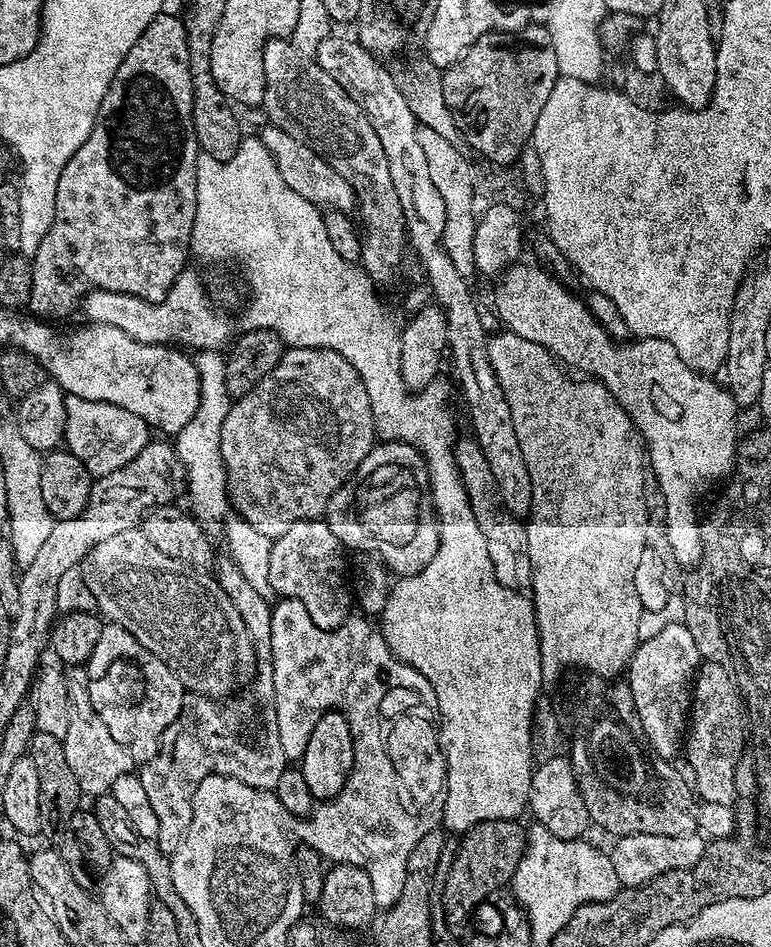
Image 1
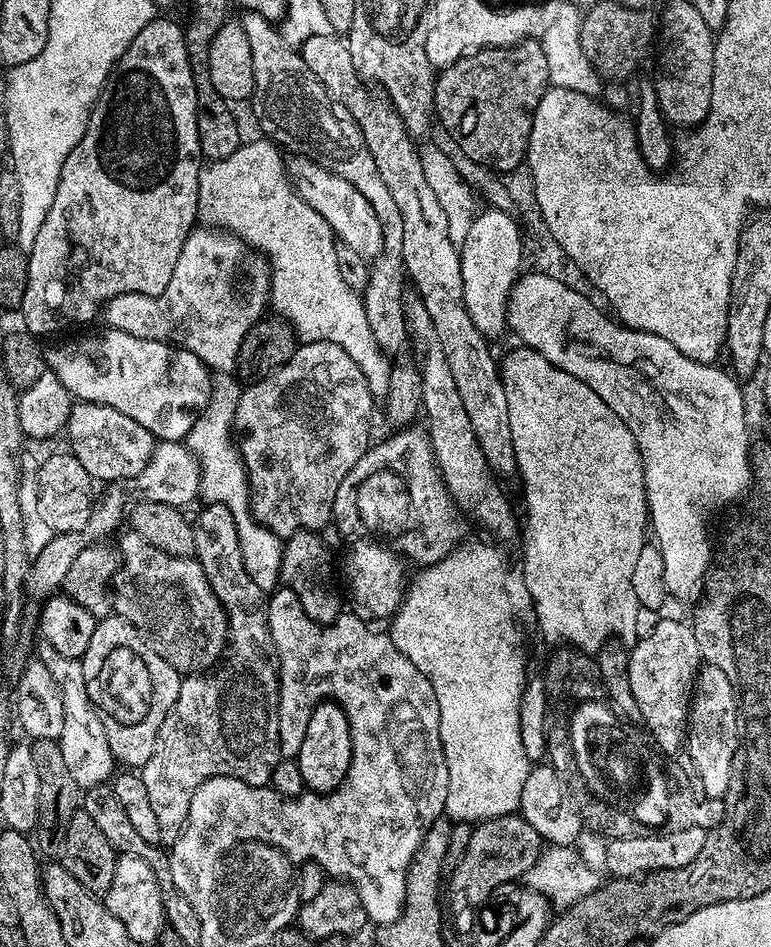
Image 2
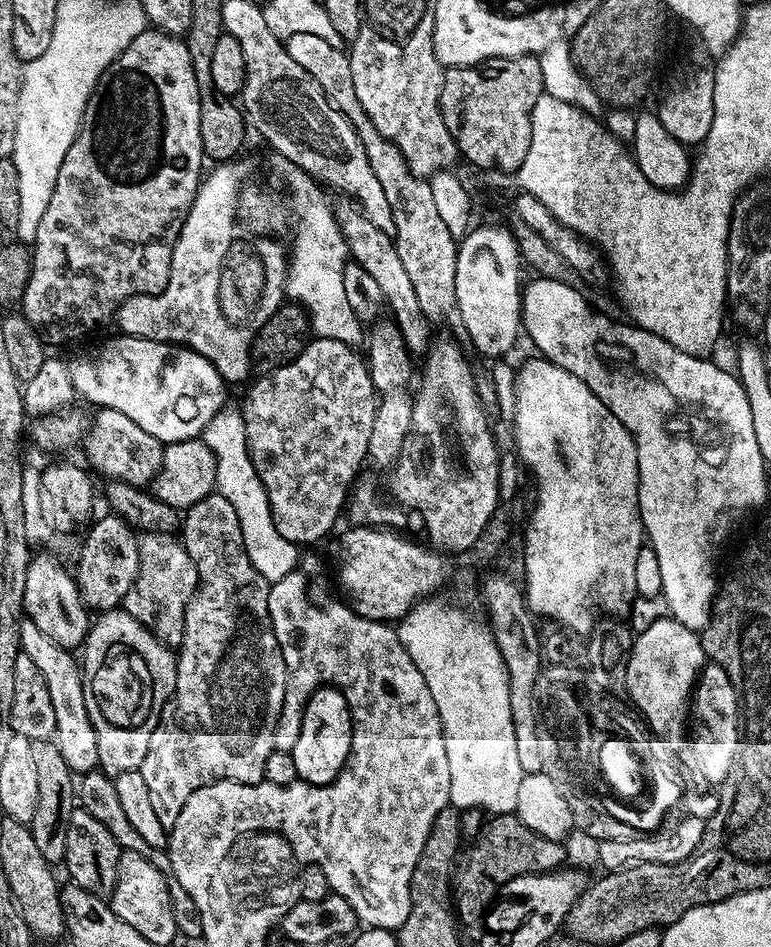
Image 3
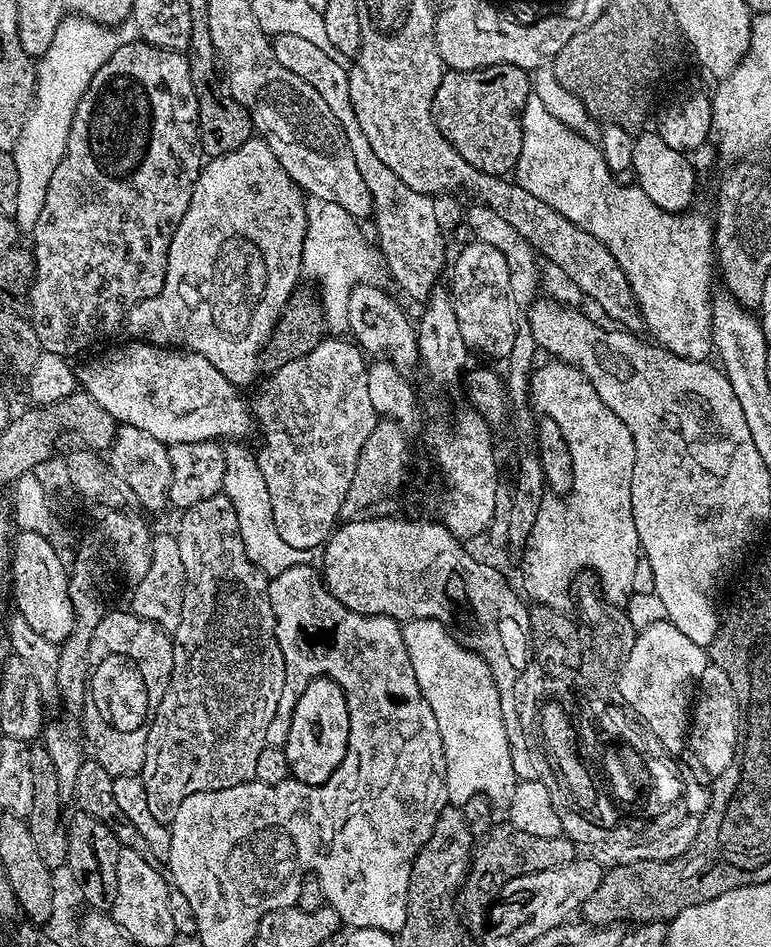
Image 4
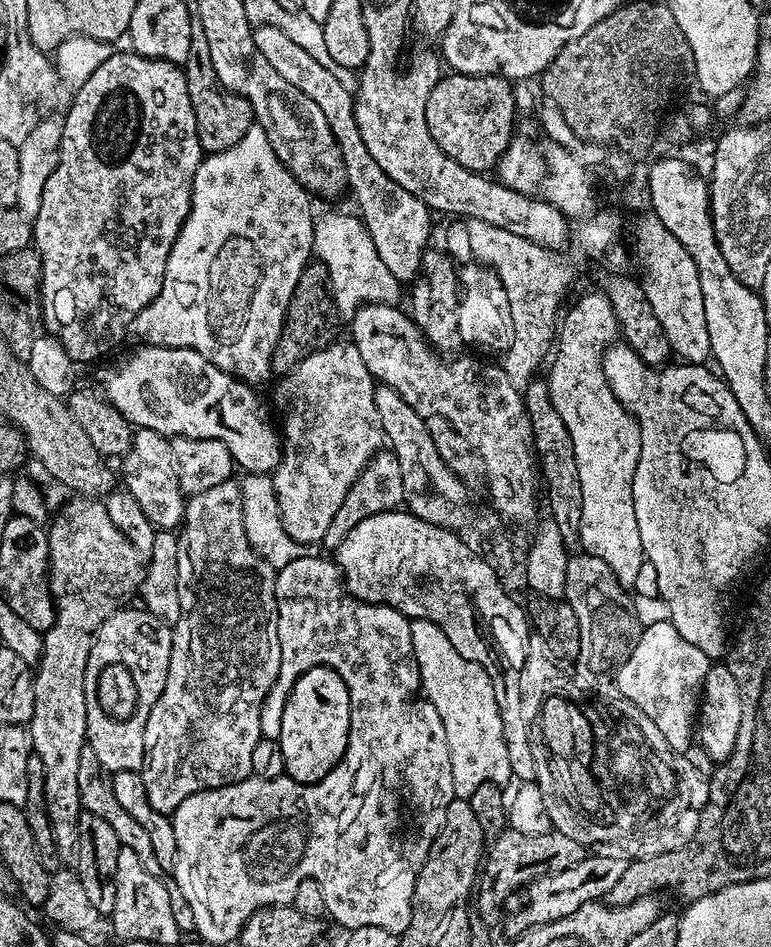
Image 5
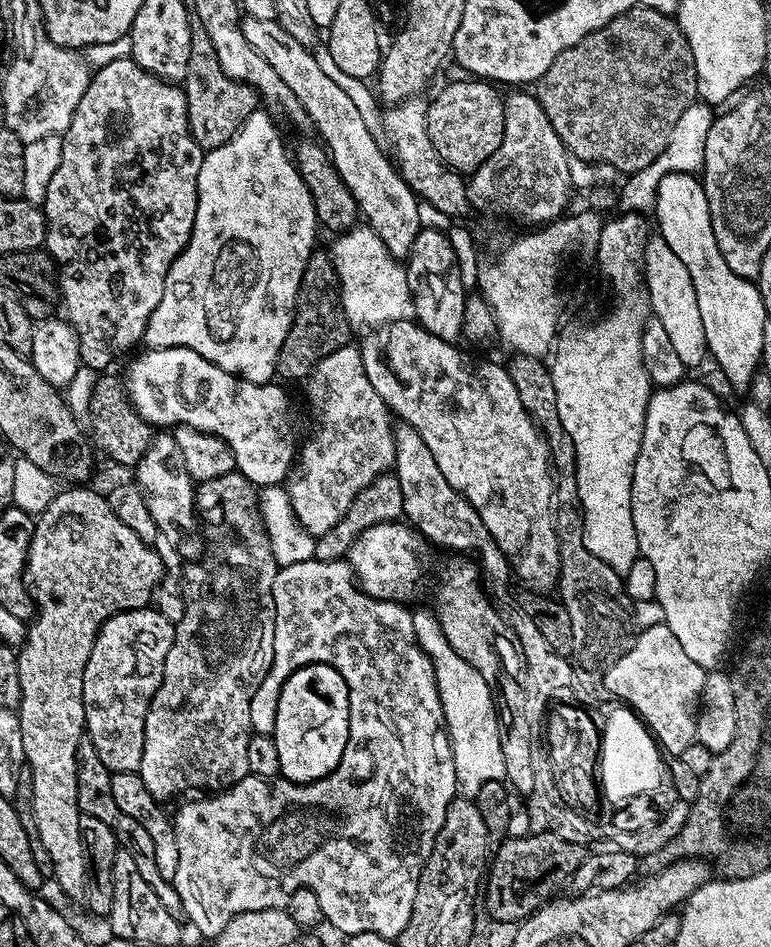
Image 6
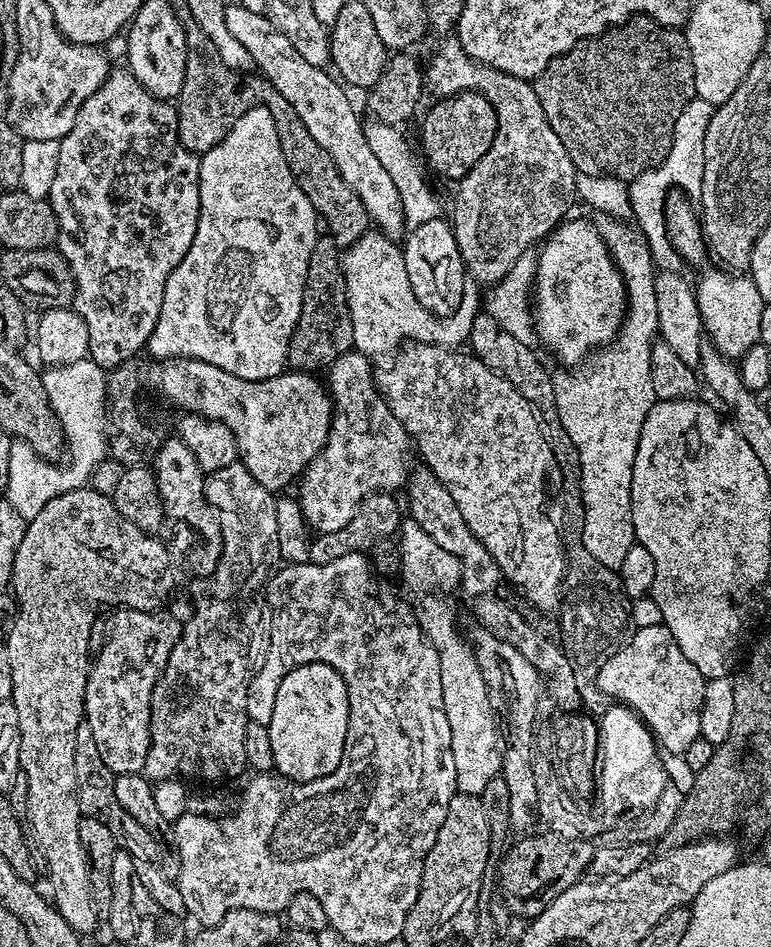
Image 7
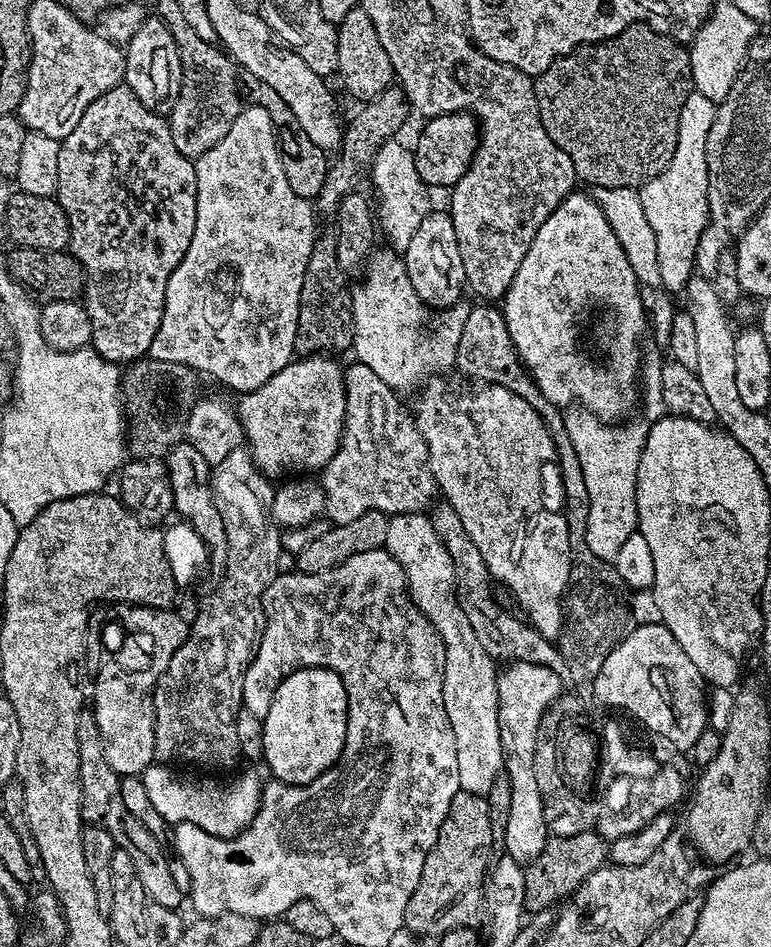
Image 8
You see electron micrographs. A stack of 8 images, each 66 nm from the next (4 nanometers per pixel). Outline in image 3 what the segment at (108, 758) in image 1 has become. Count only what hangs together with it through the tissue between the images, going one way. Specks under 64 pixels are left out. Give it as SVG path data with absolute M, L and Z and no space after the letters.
M27 618L21 619L20 622L20 651L26 658L30 658L30 662L34 662L34 666L38 666L38 674L42 674L42 678L46 682L46 690L50 690L50 702L54 705L54 722L56 723L54 739L62 750L62 758L66 758L66 766L74 774L97 771L100 762L98 738L94 734L94 726L90 722L90 714L86 710L84 677L77 657L75 660L72 657L75 655L69 649L58 646L58 642L54 642L54 638L49 638L43 630L38 630L38 626L34 626L34 622Z

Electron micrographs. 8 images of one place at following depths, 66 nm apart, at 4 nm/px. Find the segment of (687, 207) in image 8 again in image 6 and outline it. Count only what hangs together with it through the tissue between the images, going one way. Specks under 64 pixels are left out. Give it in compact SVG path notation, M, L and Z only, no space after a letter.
M695 102L687 106L682 116L678 119L677 125L670 134L669 144L654 162L646 166L635 175L629 175L623 181L624 189L620 192L620 200L625 209L630 212L651 213L656 207L656 187L666 174L671 172L699 173L704 166L704 147L706 146L706 134L710 134L710 126L714 119L714 108L711 104Z

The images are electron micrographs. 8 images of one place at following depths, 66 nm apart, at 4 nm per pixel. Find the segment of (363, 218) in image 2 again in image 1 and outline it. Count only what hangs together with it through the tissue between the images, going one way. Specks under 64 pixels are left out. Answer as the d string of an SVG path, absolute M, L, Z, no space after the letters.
M265 123L263 127L264 129L258 132L258 139L262 142L262 146L266 146L266 150L270 150L270 158L274 158L274 166L278 166L278 174L282 174L282 182L286 182L286 186L290 186L294 194L302 194L306 202L315 204L320 210L347 214L357 211L354 190L350 182L346 182L346 178L338 174L338 170L334 170L323 158L314 154L314 150L310 150L306 142L298 142L298 138L286 134L284 128L269 123Z

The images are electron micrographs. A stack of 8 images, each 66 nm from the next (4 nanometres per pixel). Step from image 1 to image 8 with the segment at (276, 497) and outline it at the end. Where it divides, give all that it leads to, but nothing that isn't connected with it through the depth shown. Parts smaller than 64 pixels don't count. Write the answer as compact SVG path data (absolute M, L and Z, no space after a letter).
M352 362L352 365L344 368L344 389L346 418L342 438L334 458L330 458L330 462L322 469L321 476L324 477L318 480L324 490L323 515L329 516L333 525L338 525L354 522L354 518L367 512L382 512L392 518L399 517L396 516L399 512L404 518L411 517L408 516L411 512L427 513L437 499L438 489L428 468L426 442L418 430L413 413L404 409L400 401L403 399L395 388L386 385L369 366L359 362Z

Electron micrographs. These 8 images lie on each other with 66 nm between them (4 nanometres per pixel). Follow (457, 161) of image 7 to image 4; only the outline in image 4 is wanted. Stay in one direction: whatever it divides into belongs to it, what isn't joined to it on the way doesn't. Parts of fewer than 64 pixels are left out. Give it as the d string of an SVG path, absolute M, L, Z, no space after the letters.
M495 64L485 68L475 68L465 72L445 71L442 82L434 94L432 112L436 116L436 125L441 134L452 143L454 150L470 162L479 172L491 176L507 177L512 167L521 163L524 155L524 107L528 97L533 95L533 81L527 68L513 64Z

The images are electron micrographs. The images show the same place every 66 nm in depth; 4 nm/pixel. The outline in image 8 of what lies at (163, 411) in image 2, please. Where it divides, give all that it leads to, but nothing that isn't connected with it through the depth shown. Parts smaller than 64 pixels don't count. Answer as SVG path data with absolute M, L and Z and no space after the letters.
M328 354L293 359L270 382L243 393L237 399L240 401L235 401L246 447L265 476L312 474L334 458L346 418L346 390L344 368L332 360Z

